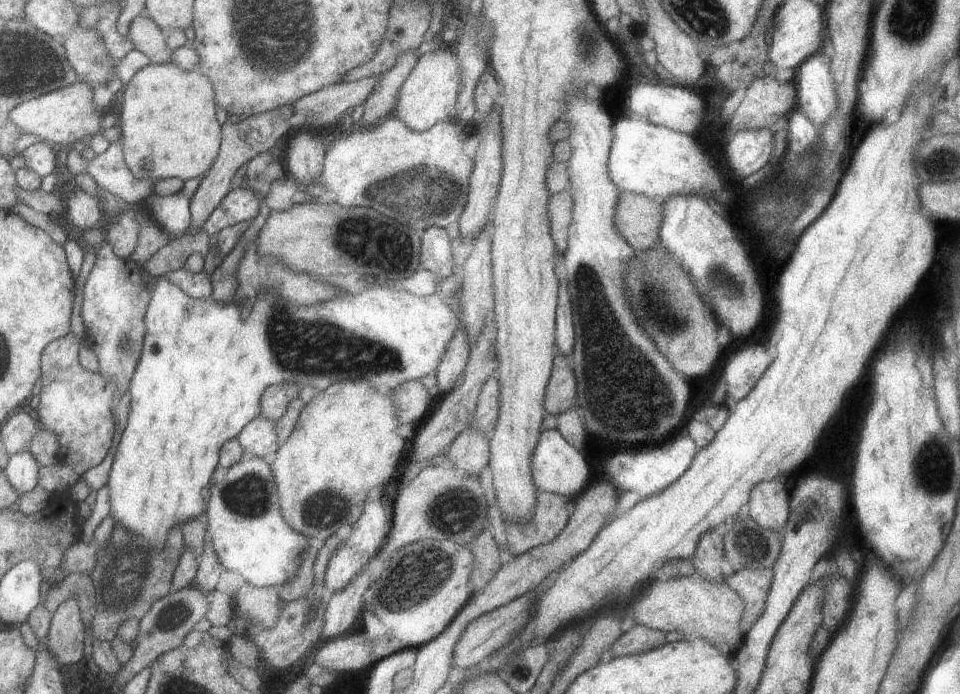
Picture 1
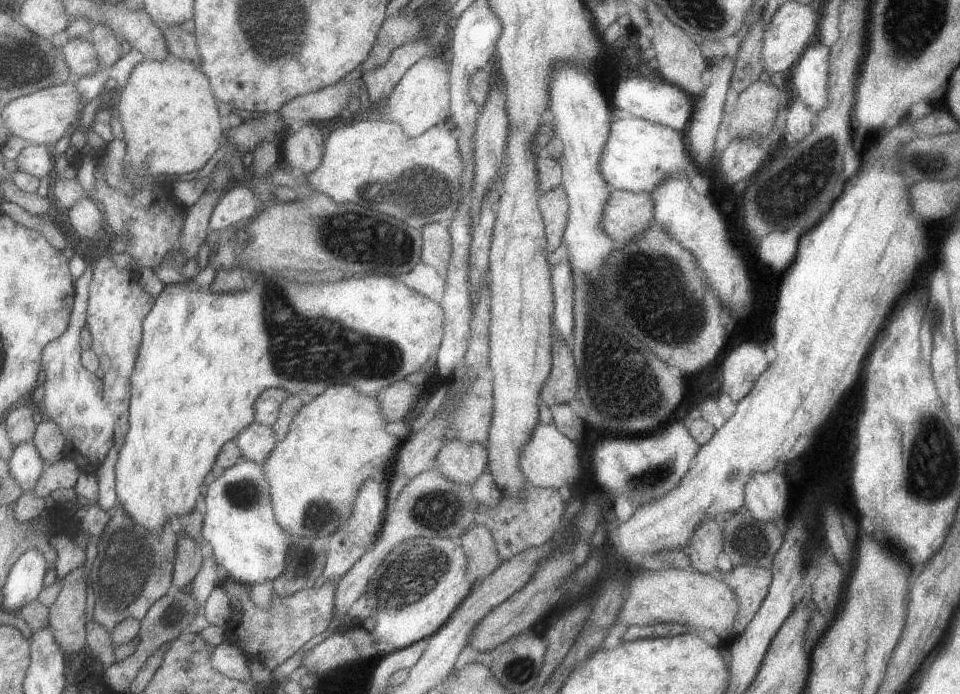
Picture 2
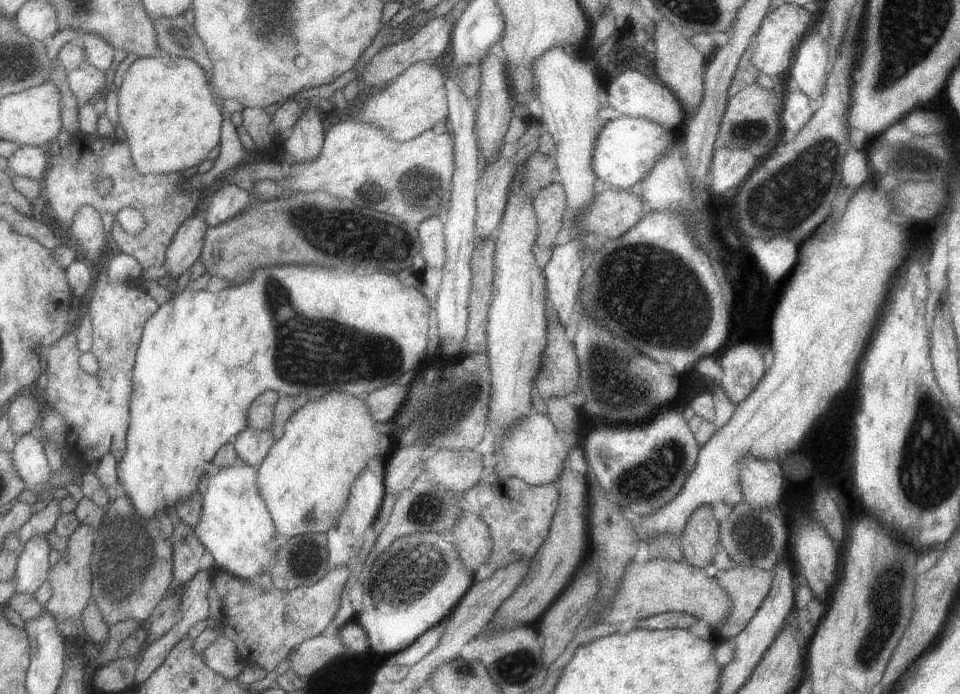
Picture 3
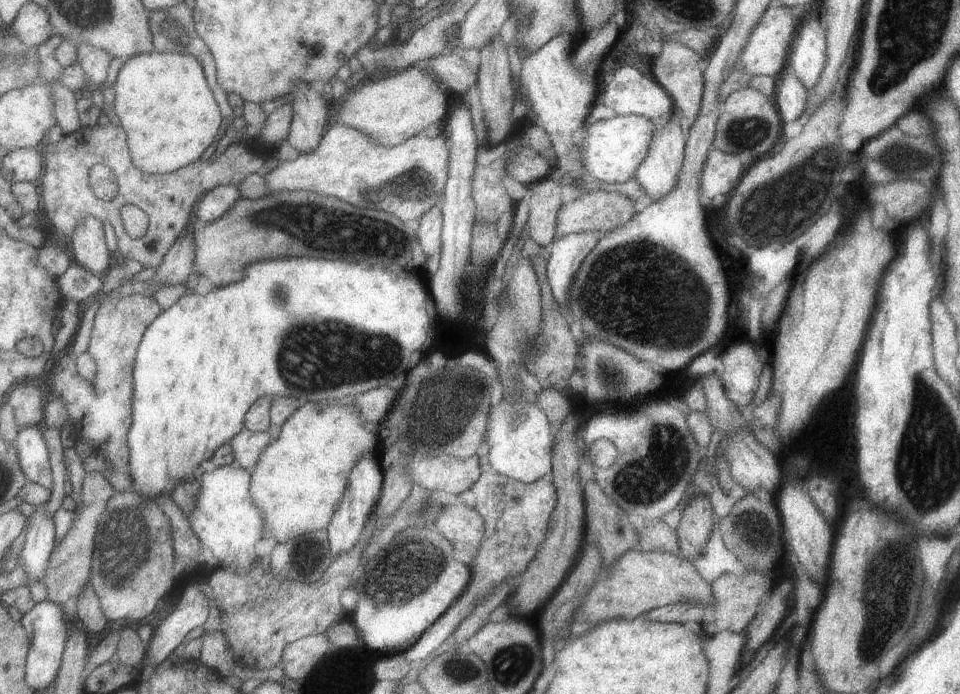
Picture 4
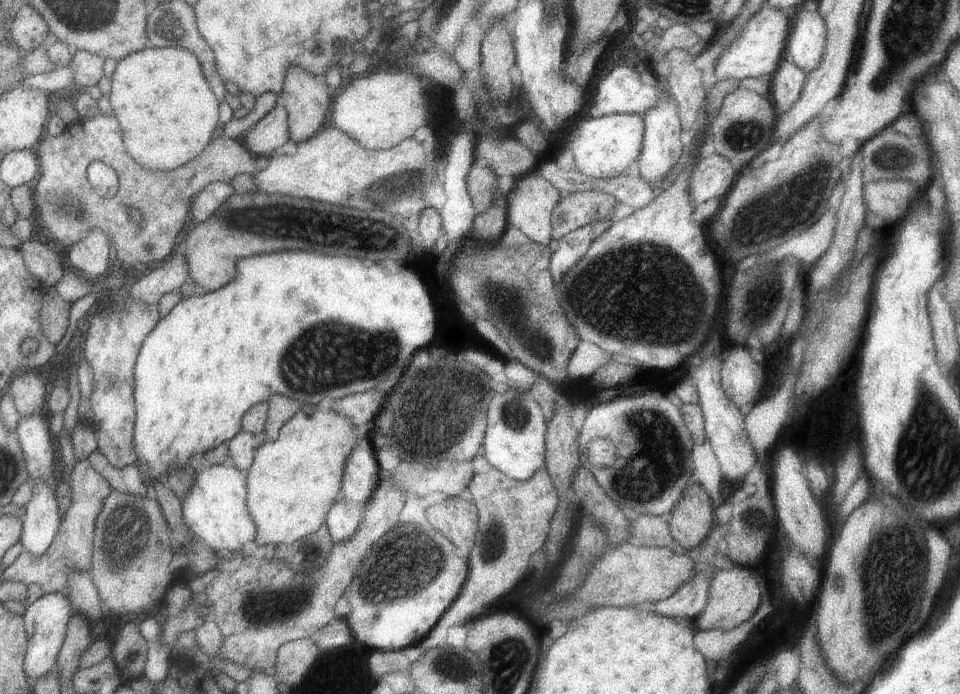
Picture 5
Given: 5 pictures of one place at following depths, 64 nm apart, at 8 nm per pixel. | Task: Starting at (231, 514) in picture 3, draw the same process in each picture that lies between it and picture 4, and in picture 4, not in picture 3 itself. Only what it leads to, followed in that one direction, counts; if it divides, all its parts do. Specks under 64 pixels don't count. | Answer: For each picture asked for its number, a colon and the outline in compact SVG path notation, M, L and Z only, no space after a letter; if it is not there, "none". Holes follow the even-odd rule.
4: M217 466L213 472L203 472L197 480L199 488L197 496L193 496L193 506L185 514L191 532L197 536L203 548L207 548L217 560L223 556L233 556L237 566L243 568L261 558L261 516L257 510L253 510L249 498L249 476L251 472L237 466Z

